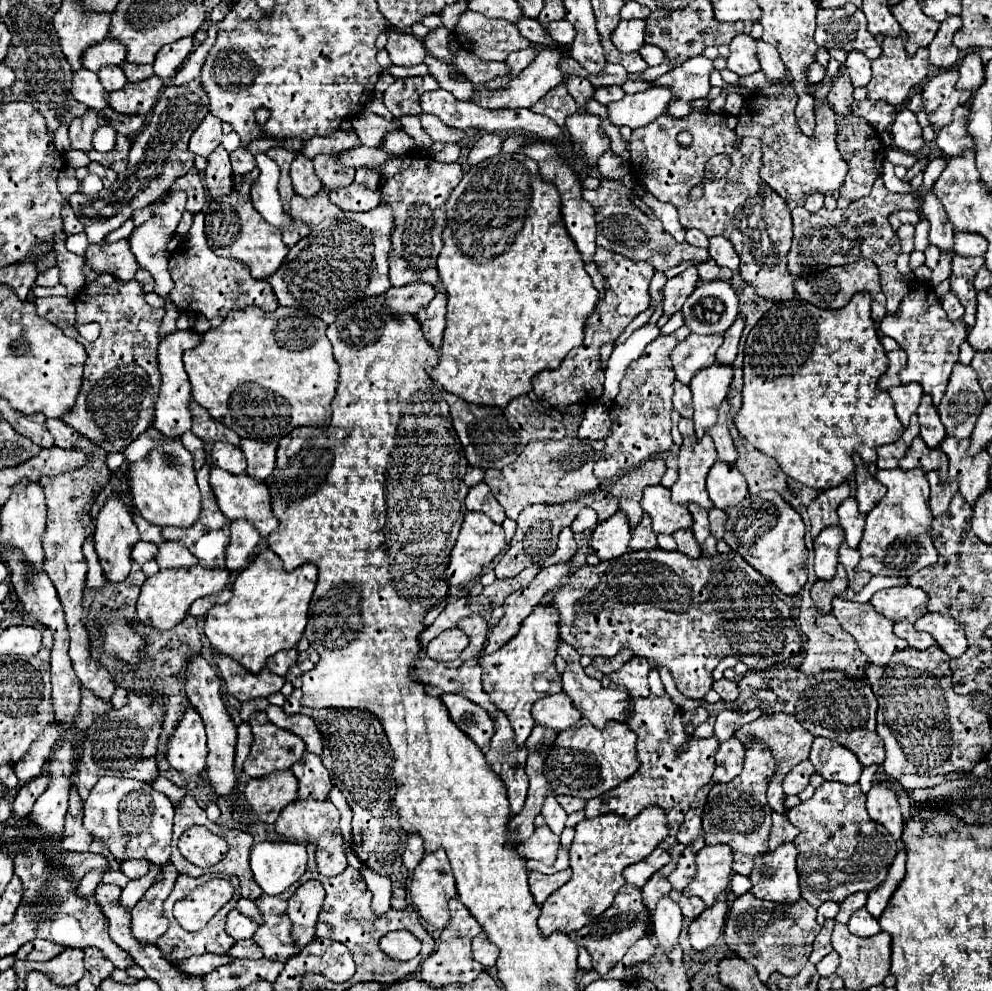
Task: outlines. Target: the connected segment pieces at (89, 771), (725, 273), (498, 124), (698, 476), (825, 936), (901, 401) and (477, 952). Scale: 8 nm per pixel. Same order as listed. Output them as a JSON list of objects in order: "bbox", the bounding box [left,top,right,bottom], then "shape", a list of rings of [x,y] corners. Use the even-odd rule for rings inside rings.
[{"bbox":[75,691,163,801],"shape":[[[129,691],[129,703],[121,709],[109,709],[97,717],[85,737],[81,739],[81,759],[75,769],[75,787],[85,801],[99,777],[129,777],[139,781],[153,781],[157,775],[157,739],[163,723],[163,701],[145,693]]]},{"bbox":[697,259,731,283],"shape":[[[707,259],[707,261],[703,261],[703,263],[699,263],[697,265],[697,271],[699,271],[699,277],[701,277],[701,281],[705,283],[705,281],[717,281],[717,279],[725,279],[725,281],[729,281],[731,279],[731,269],[723,269],[723,267],[719,267],[713,259]]]},{"bbox":[421,89,561,141],"shape":[[[437,89],[437,91],[429,91],[421,95],[421,107],[423,113],[435,115],[439,117],[445,125],[449,127],[457,127],[457,129],[479,129],[479,131],[487,131],[487,133],[507,133],[507,131],[523,131],[531,137],[539,137],[545,141],[553,141],[557,137],[561,137],[561,129],[545,115],[537,115],[531,109],[483,109],[477,103],[463,103],[457,101],[449,91],[445,89]]]},{"bbox":[671,419,717,509],"shape":[[[681,419],[679,431],[683,435],[683,445],[679,453],[679,479],[671,487],[671,501],[679,505],[697,503],[703,509],[711,509],[713,503],[705,489],[705,477],[717,461],[715,445],[709,435],[703,439],[695,437],[691,419]]]},{"bbox":[809,919,835,963],"shape":[[[827,919],[825,923],[823,923],[823,929],[819,931],[819,935],[815,937],[815,943],[813,943],[813,953],[811,953],[811,957],[809,957],[809,961],[811,963],[819,963],[827,953],[831,953],[831,933],[833,933],[833,925],[835,925],[835,921],[833,919]]]},{"bbox":[889,383,923,427],"shape":[[[909,383],[909,385],[899,385],[899,387],[891,387],[889,395],[895,403],[895,411],[899,421],[903,423],[903,427],[909,425],[909,417],[917,411],[921,397],[923,397],[923,389],[919,383]]]},{"bbox":[473,931,499,967],"shape":[[[481,931],[481,933],[475,937],[475,941],[473,941],[473,957],[475,957],[475,961],[479,961],[483,967],[493,967],[495,961],[497,961],[497,957],[499,957],[499,947],[495,947],[495,945],[489,941],[489,937],[487,937],[485,931]]]}]

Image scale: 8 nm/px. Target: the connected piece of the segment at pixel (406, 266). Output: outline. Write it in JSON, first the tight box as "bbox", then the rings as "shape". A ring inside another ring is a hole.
{"bbox":[371,153,463,287],"shape":[[[407,153],[393,157],[383,165],[371,165],[371,171],[379,175],[381,201],[391,207],[395,215],[395,227],[391,233],[389,251],[389,279],[393,287],[403,287],[409,283],[439,283],[437,257],[443,247],[441,231],[445,229],[445,203],[463,177],[459,163],[439,163],[429,155]]]}

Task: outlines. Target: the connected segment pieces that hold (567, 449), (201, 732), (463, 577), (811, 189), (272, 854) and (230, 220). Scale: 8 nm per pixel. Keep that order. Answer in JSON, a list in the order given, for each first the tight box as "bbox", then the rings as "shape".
[{"bbox":[487,437,605,519],"shape":[[[565,437],[559,441],[531,441],[511,465],[503,469],[489,469],[487,485],[493,489],[499,505],[505,509],[505,515],[509,519],[517,519],[527,505],[567,503],[583,493],[597,491],[601,483],[593,475],[593,465],[603,457],[603,449],[605,441],[589,439]]]},{"bbox":[165,707,205,775],"shape":[[[185,707],[171,739],[167,741],[165,759],[173,769],[187,775],[201,775],[205,771],[205,729],[199,713],[193,707]]]},{"bbox":[447,513,505,587],"shape":[[[467,513],[465,521],[461,525],[461,533],[457,537],[457,543],[451,551],[451,561],[447,569],[447,581],[451,587],[465,587],[465,585],[475,585],[481,577],[481,573],[489,567],[489,563],[505,549],[505,533],[503,527],[491,521],[483,513]]]},{"bbox":[735,85,849,201],"shape":[[[771,85],[763,91],[757,91],[745,99],[735,131],[739,137],[751,135],[761,139],[763,163],[759,169],[759,177],[785,201],[799,201],[813,193],[837,195],[849,167],[837,149],[835,113],[829,109],[827,103],[815,103],[815,115],[817,115],[815,137],[807,137],[797,125],[795,105],[797,105],[797,97],[793,85],[789,85],[787,89],[779,89]]]},{"bbox":[251,841,307,895],"shape":[[[263,841],[251,849],[251,871],[257,885],[267,895],[283,893],[291,883],[299,881],[307,867],[303,843]]]},{"bbox":[205,181,289,279],"shape":[[[249,181],[235,185],[237,189],[219,199],[211,199],[205,207],[205,235],[209,247],[219,257],[243,261],[255,279],[269,279],[289,253],[289,247],[281,241],[281,231],[267,223],[261,213],[253,207],[249,197]]]}]

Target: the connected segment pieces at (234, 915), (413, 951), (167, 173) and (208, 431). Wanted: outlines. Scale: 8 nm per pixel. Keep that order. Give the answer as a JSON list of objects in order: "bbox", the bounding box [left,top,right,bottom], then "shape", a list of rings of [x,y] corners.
[{"bbox":[227,909,259,941],"shape":[[[233,909],[227,915],[227,933],[236,941],[253,936],[258,927],[259,925],[253,919],[241,915],[237,909]]]},{"bbox":[379,931,421,961],"shape":[[[391,931],[391,933],[387,933],[387,935],[383,935],[379,939],[379,947],[391,959],[409,961],[409,959],[413,959],[419,953],[421,943],[409,931]]]},{"bbox":[69,79,209,245],"shape":[[[193,79],[181,87],[167,87],[161,91],[159,101],[153,107],[151,123],[147,123],[143,133],[133,139],[127,169],[119,173],[117,183],[113,183],[109,189],[99,191],[99,201],[93,201],[91,195],[83,193],[73,193],[69,199],[77,219],[85,225],[85,233],[91,245],[101,243],[103,237],[123,225],[123,221],[127,221],[135,209],[155,203],[177,177],[181,177],[193,167],[195,155],[187,147],[189,137],[207,113],[209,99],[199,79]]]},{"bbox":[191,399,241,445],"shape":[[[191,399],[191,411],[193,411],[193,427],[191,427],[191,431],[199,437],[199,439],[203,439],[205,443],[209,443],[209,445],[213,445],[213,443],[217,443],[217,441],[229,441],[229,443],[233,443],[233,445],[241,445],[241,437],[233,431],[233,429],[227,429],[225,425],[221,425],[219,421],[215,421],[209,413],[207,413],[207,409],[203,409],[199,403],[195,403],[193,399]]]}]

